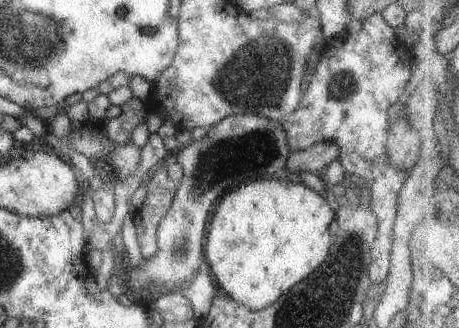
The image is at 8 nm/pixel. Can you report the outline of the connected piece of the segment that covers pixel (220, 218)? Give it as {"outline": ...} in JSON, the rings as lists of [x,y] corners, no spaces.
{"outline":[[[257,178],[255,181],[240,182],[235,187],[226,190],[214,204],[212,212],[208,216],[208,228],[206,228],[206,240],[204,240],[203,258],[209,266],[209,275],[214,282],[216,288],[223,290],[223,294],[232,299],[234,302],[249,308],[250,310],[260,310],[270,306],[278,296],[282,296],[286,290],[290,290],[296,282],[304,280],[312,270],[315,270],[318,264],[322,264],[322,260],[328,256],[328,249],[332,246],[334,234],[335,212],[330,209],[326,199],[317,192],[310,190],[306,185],[298,181],[275,180],[273,178]]]}

